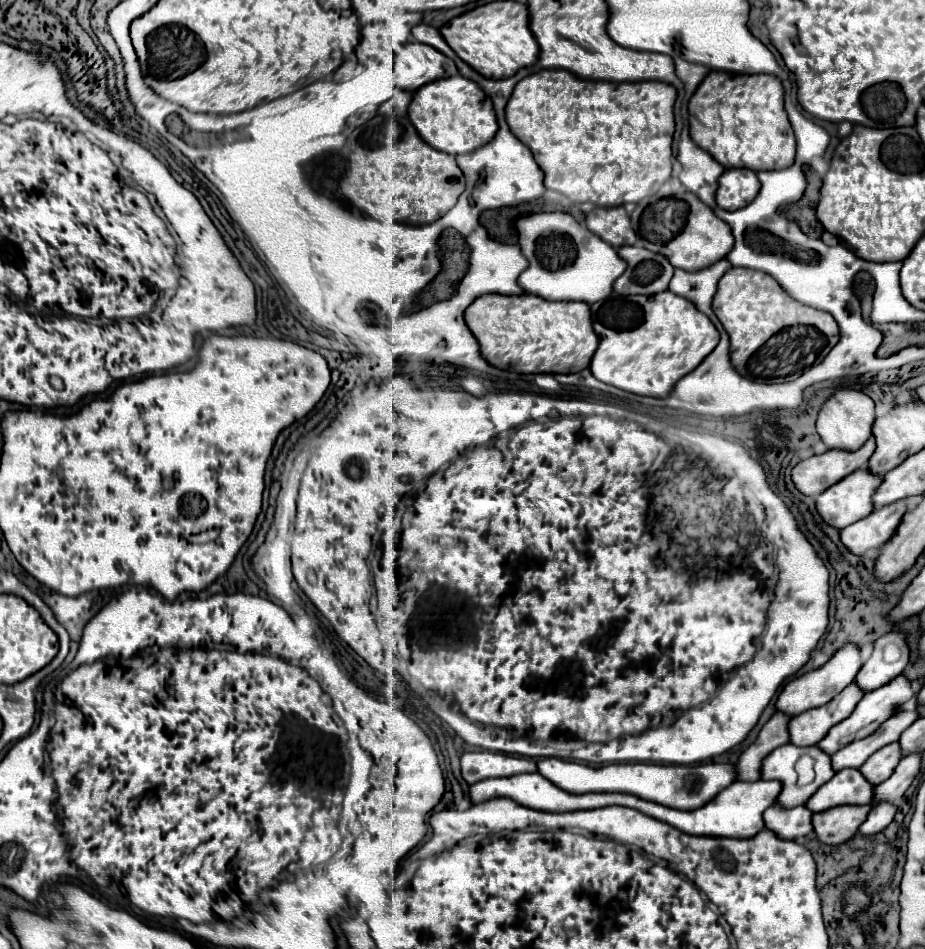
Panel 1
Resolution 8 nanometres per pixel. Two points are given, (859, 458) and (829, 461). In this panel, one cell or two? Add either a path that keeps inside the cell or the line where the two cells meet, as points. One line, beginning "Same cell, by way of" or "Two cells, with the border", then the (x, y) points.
Same cell, by way of (844, 457)

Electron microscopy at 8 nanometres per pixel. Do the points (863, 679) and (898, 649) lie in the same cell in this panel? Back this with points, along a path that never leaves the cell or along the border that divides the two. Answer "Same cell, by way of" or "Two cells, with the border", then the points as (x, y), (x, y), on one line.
Same cell, by way of (866, 678), (903, 661)

